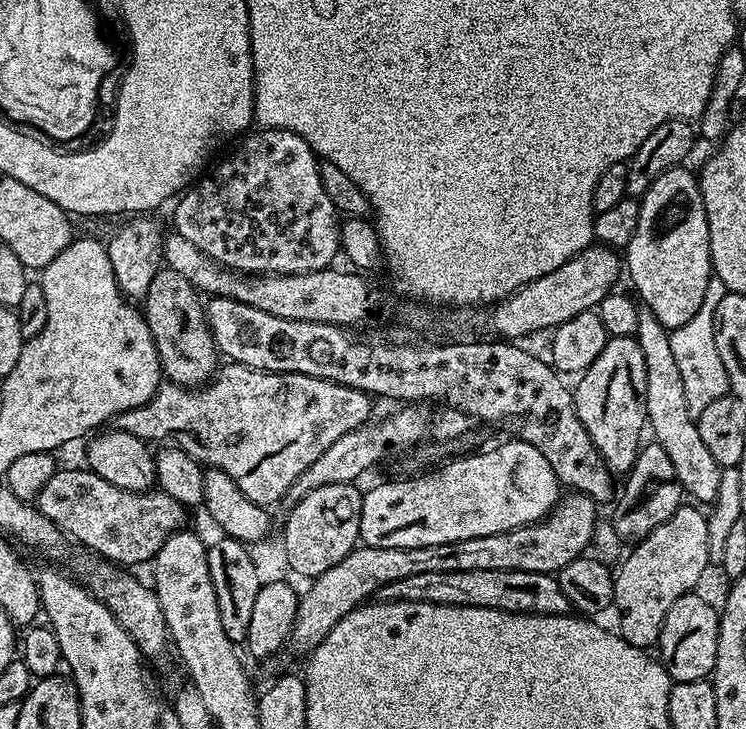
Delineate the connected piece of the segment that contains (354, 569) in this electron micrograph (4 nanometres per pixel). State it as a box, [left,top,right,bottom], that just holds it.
[287,492,598,657]

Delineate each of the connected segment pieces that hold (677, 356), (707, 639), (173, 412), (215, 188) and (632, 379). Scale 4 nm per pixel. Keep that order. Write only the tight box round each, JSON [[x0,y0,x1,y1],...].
[[669,276,730,417],[658,594,720,682],[114,362,373,506],[175,128,342,276],[573,336,648,474]]

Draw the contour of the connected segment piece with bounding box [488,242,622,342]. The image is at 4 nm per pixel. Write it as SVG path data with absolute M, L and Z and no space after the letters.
M593 242L558 266L558 270L542 274L542 278L524 284L517 292L499 301L489 311L493 312L488 316L488 324L496 331L497 337L508 342L519 341L519 336L528 336L531 332L547 333L562 322L570 322L574 314L593 311L602 298L617 287L616 279L619 276L622 276L621 253L606 244Z

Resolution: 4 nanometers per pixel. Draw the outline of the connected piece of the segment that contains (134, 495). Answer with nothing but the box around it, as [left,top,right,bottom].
[34,466,186,566]

